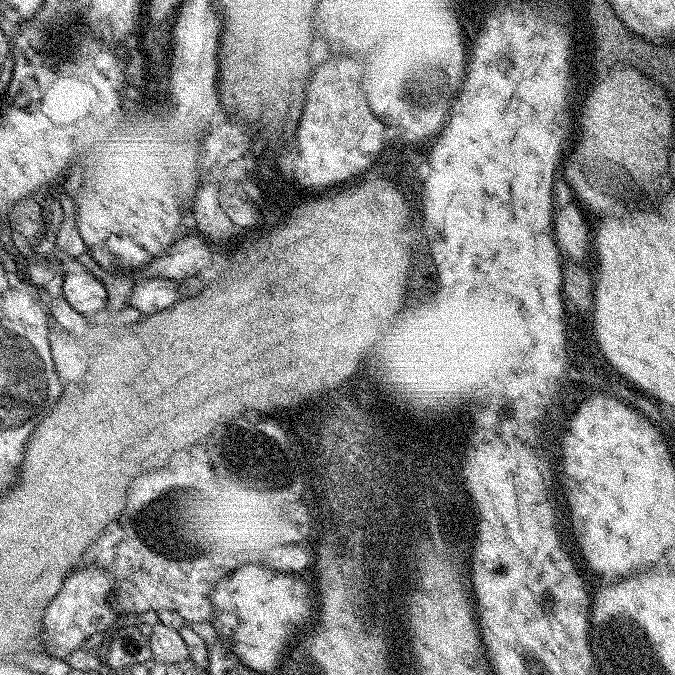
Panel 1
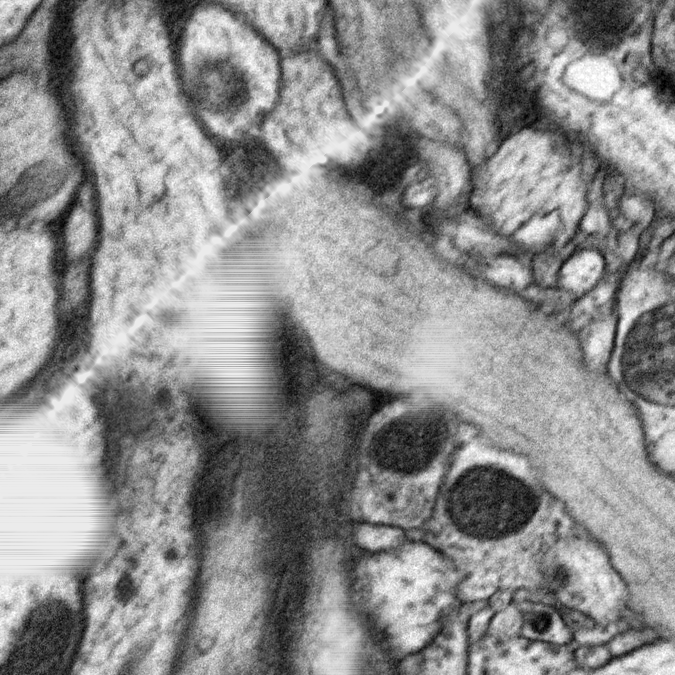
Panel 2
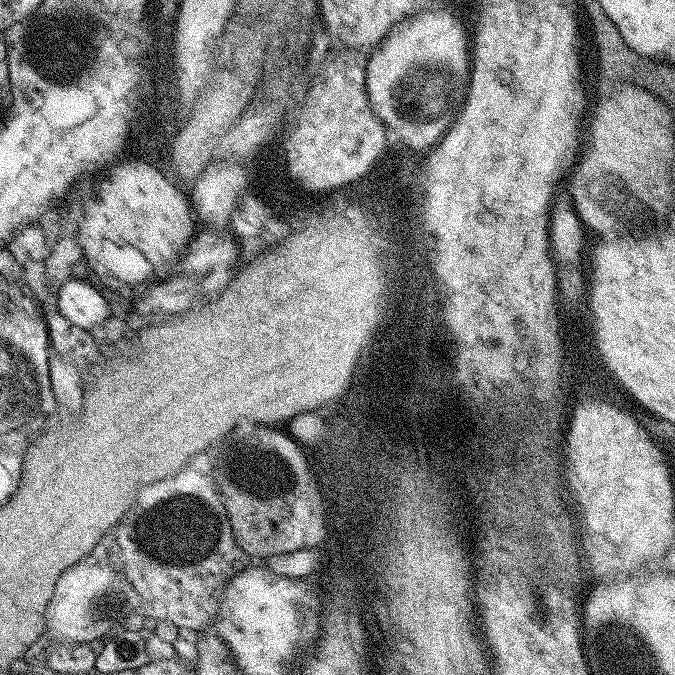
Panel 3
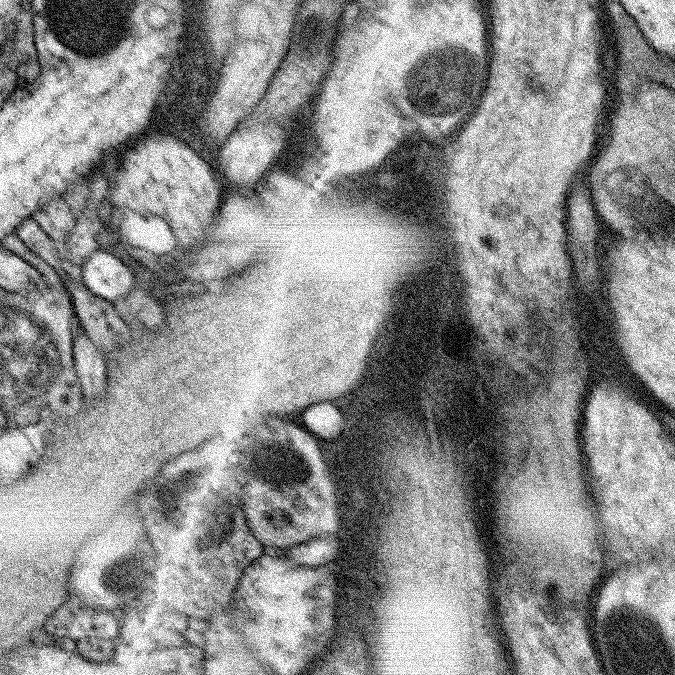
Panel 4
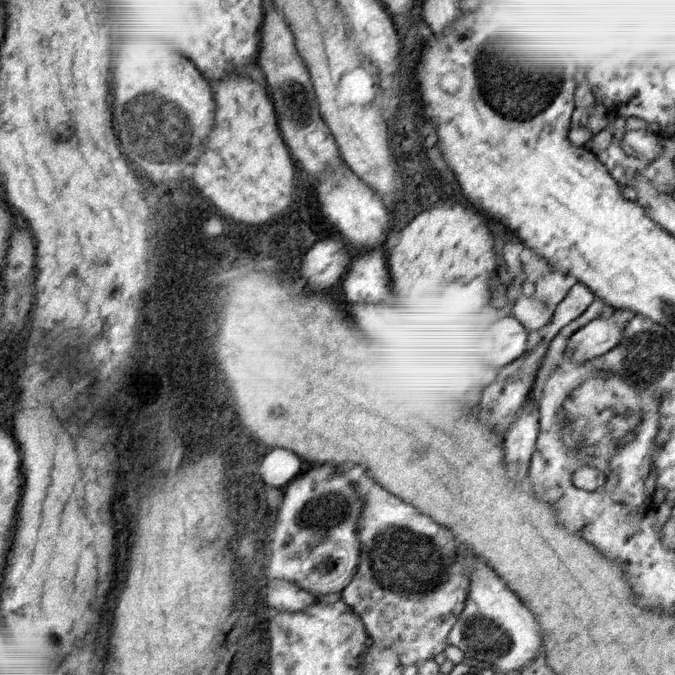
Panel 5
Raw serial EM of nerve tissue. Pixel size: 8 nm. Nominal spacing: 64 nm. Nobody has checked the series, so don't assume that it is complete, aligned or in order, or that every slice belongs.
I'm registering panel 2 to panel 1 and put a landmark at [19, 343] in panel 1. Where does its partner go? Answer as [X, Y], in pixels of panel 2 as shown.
[648, 319]

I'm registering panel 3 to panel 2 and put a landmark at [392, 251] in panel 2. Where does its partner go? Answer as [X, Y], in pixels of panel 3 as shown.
[270, 278]

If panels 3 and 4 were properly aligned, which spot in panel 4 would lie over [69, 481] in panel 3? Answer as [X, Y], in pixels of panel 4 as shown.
[91, 450]

